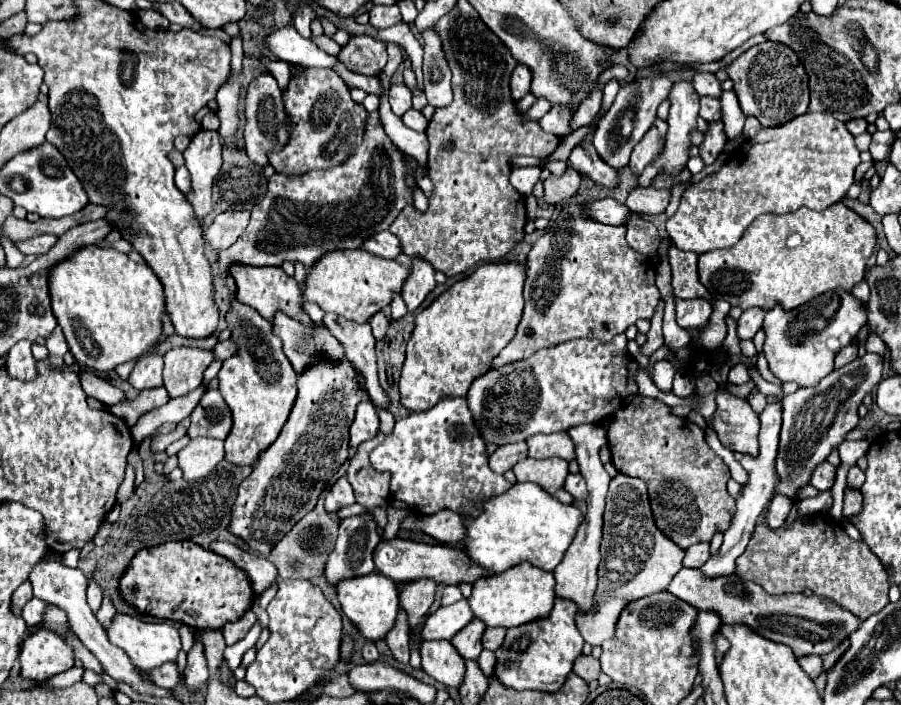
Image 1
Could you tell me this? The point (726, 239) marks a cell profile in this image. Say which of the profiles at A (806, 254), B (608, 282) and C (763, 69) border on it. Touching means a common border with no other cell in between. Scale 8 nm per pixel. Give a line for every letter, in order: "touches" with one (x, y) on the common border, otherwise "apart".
A: touches (768, 214)
B: apart
C: touches (786, 122)

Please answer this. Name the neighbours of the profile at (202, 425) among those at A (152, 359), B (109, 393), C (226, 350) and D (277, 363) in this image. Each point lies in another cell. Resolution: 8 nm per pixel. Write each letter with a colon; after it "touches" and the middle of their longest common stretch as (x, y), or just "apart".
A: apart
B: apart
C: apart
D: touches (230, 412)

